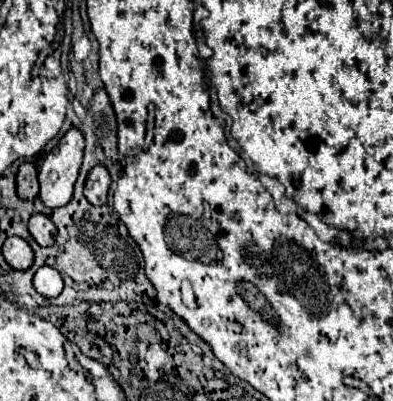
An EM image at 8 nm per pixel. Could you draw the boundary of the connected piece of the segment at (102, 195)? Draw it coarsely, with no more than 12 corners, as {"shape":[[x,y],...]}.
{"shape":[[93,166],[85,182],[85,198],[103,206],[109,192],[109,172]]}

